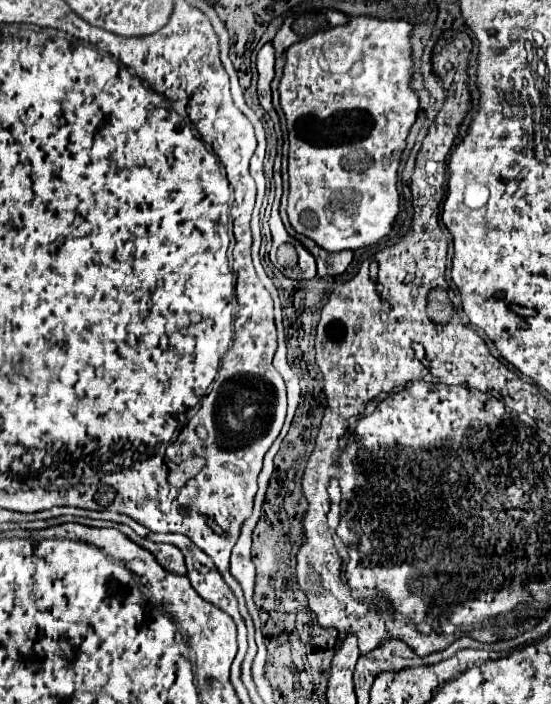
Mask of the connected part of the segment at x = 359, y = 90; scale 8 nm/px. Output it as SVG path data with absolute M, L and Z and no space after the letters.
M351 17L347 25L333 27L327 31L319 31L317 35L311 35L309 39L303 39L301 43L295 43L287 51L287 63L283 70L283 77L279 83L279 95L281 95L281 107L287 117L287 131L289 131L289 155L288 176L289 195L287 215L293 229L305 237L311 237L319 247L327 251L343 251L343 249L359 249L363 245L371 245L385 237L391 231L393 219L397 215L399 207L399 193L397 193L397 167L401 153L405 149L405 137L409 133L409 127L415 123L415 117L419 113L419 101L417 95L409 87L411 79L411 43L409 43L411 25L405 19L371 19L371 17Z

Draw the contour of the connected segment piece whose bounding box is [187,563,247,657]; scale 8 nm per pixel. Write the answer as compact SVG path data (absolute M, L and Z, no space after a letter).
M189 563L187 567L187 577L193 585L193 589L209 603L217 605L219 609L223 609L225 613L231 615L231 619L237 625L237 641L239 641L239 651L235 657L245 657L247 651L247 629L245 623L237 611L237 599L231 593L231 589L227 587L227 583L223 581L223 577L219 575L217 567L213 563L209 563L209 571L197 571L197 563Z

